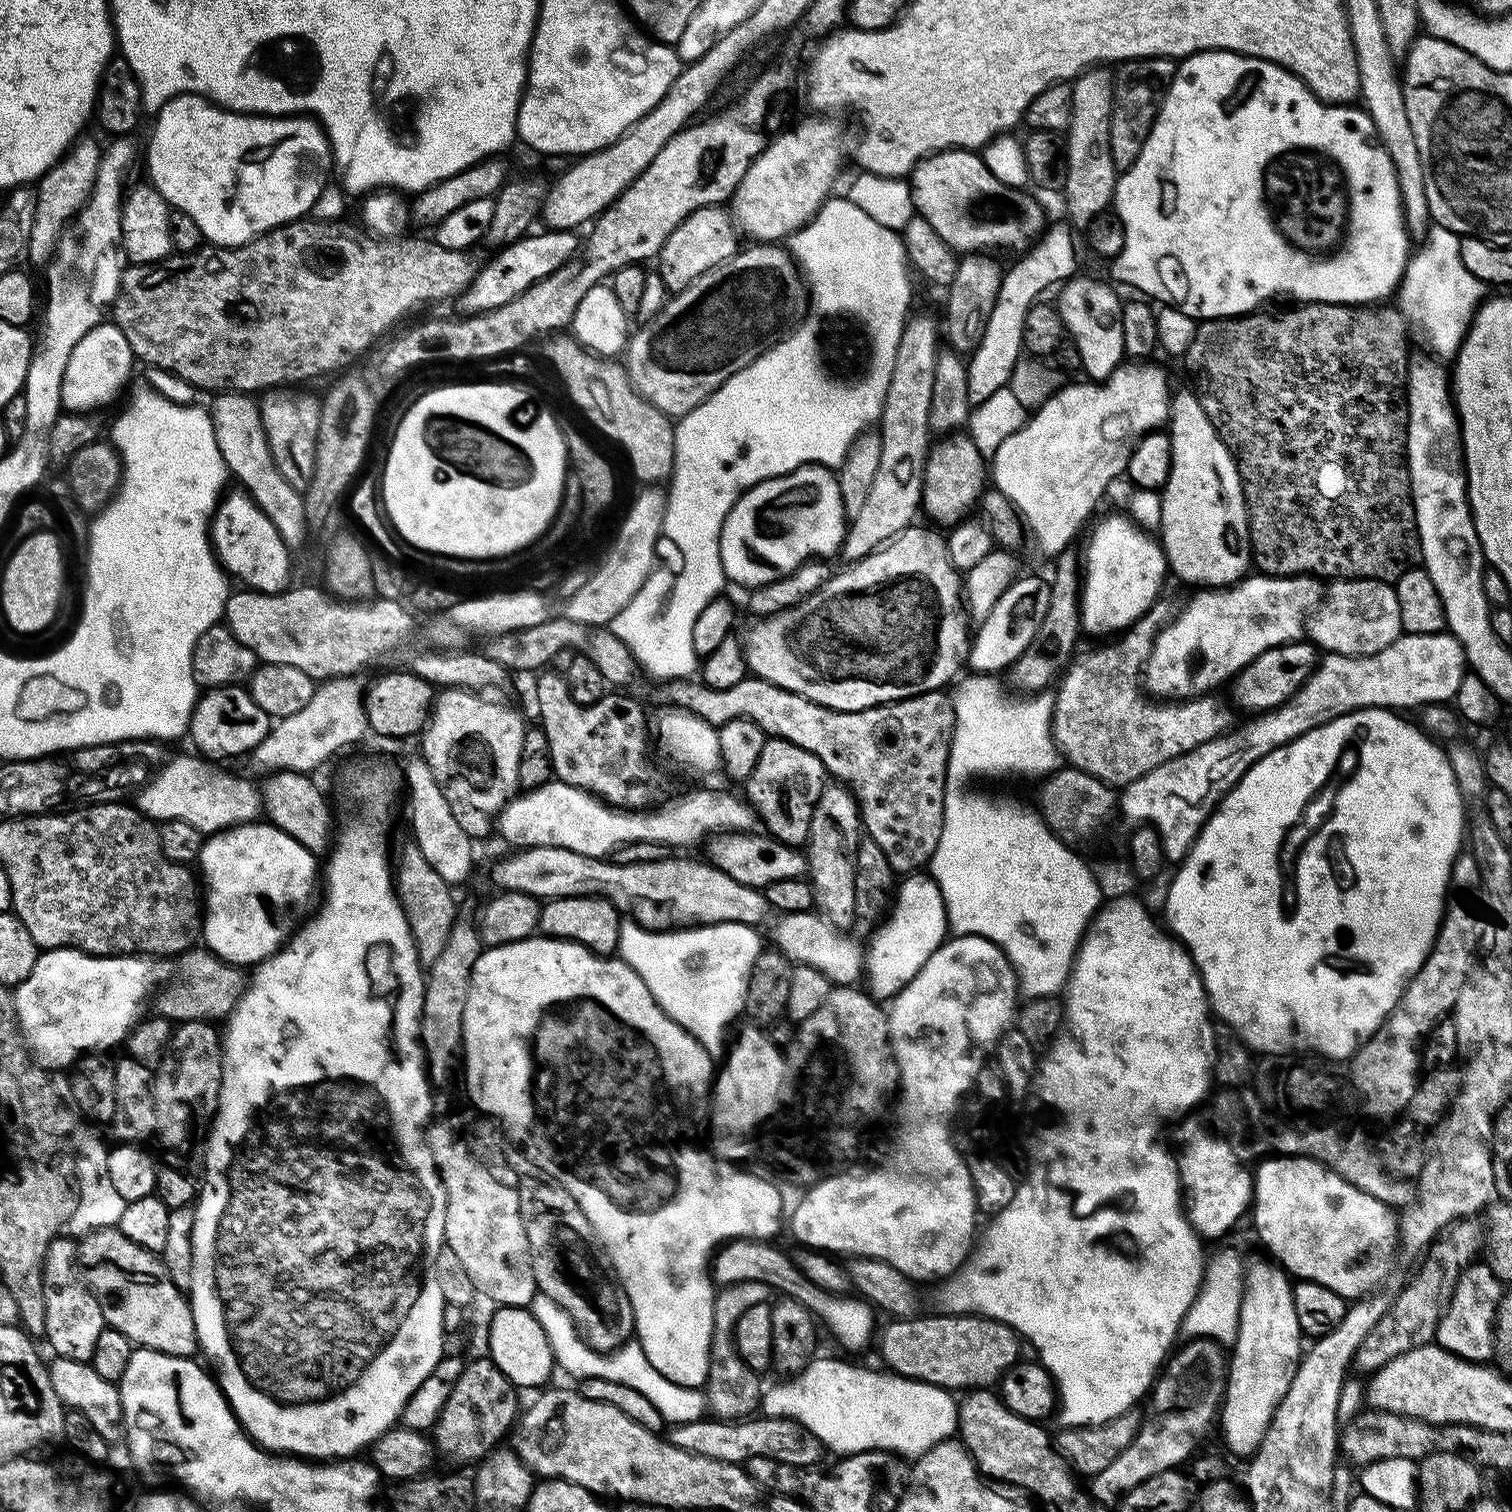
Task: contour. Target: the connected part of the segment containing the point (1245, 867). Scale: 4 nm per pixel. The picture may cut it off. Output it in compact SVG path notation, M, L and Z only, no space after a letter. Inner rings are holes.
M1360 708L1357 712L1351 712L1345 716L1334 718L1306 734L1302 734L1297 740L1291 740L1283 748L1275 748L1270 754L1266 754L1261 760L1249 768L1248 773L1235 784L1228 792L1228 795L1216 805L1216 811L1209 816L1202 829L1192 843L1192 849L1184 857L1180 868L1176 872L1176 877L1172 880L1172 885L1168 888L1168 897L1164 900L1164 920L1167 931L1175 936L1181 944L1187 948L1192 956L1196 969L1200 972L1200 979L1204 982L1204 988L1208 992L1208 999L1215 1015L1220 1016L1233 1028L1235 1035L1243 1040L1249 1048L1260 1052L1321 1052L1324 1056L1333 1056L1340 1060L1343 1056L1351 1057L1359 1049L1365 1040L1369 1040L1380 1028L1383 1028L1386 1021L1392 1015L1392 1009L1400 1003L1408 983L1424 964L1424 959L1428 957L1428 952L1432 944L1436 941L1436 932L1440 929L1440 919L1444 916L1446 899L1444 895L1449 895L1450 881L1452 878L1452 863L1462 851L1462 845L1466 840L1466 824L1464 826L1464 803L1465 797L1461 795L1459 786L1456 784L1454 771L1451 769L1450 762L1445 756L1445 749L1423 727L1411 724L1408 720L1403 720L1399 711L1391 708Z

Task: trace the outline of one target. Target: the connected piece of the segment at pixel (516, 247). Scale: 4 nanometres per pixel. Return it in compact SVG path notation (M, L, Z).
M548 230L546 234L529 234L525 237L520 237L515 243L505 245L496 255L494 260L490 261L485 267L484 265L477 271L477 276L472 281L467 291L460 294L458 303L463 313L475 314L478 312L486 312L490 309L496 309L500 305L505 305L506 302L512 301L514 297L520 296L532 284L536 284L542 278L549 276L558 268L574 256L579 249L580 241L575 237L576 234L570 230Z

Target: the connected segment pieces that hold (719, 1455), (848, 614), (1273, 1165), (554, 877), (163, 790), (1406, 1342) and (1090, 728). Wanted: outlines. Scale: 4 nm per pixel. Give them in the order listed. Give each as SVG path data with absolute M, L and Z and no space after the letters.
M759 1415L757 1418L758 1420L752 1420L756 1418L744 1418L741 1419L739 1422L733 1422L731 1420L721 1420L719 1418L703 1418L701 1420L690 1421L688 1424L677 1424L671 1430L673 1431L669 1435L667 1434L666 1440L669 1444L672 1444L674 1447L680 1447L684 1451L693 1452L695 1455L702 1455L706 1458L718 1459L722 1462L730 1463L730 1464L738 1464L741 1466L747 1465L748 1460L750 1458L774 1458L778 1462L786 1462L787 1464L794 1464L797 1466L805 1466L804 1464L812 1464L815 1462L816 1459L819 1458L820 1452L822 1453L822 1445L820 1441L814 1439L813 1436L809 1435L808 1432L804 1431L797 1424L793 1424L791 1421L779 1420L773 1416L765 1416Z
M909 526L900 532L883 548L877 548L866 558L849 563L845 572L837 571L810 598L798 602L773 616L753 619L752 625L742 635L744 662L748 671L757 680L765 680L782 690L790 690L810 702L833 708L839 712L861 712L864 708L875 708L877 704L891 704L893 700L909 700L911 696L920 696L924 692L943 689L944 684L951 685L957 679L956 671L965 667L970 651L970 620L962 611L962 576L948 557L948 545L943 535L931 532L928 528Z
M1290 1154L1294 1156L1276 1156L1273 1160L1264 1160L1260 1164L1260 1169L1254 1172L1254 1207L1250 1212L1250 1220L1256 1223L1256 1232L1260 1235L1260 1240L1273 1252L1271 1255L1275 1261L1284 1269L1285 1272L1300 1280L1312 1280L1316 1284L1326 1286L1334 1290L1340 1296L1345 1298L1364 1298L1370 1292L1374 1291L1384 1279L1392 1272L1392 1259L1398 1253L1398 1216L1393 1209L1389 1208L1387 1203L1370 1194L1366 1194L1350 1182L1343 1179L1335 1167L1327 1168L1320 1160L1311 1160L1313 1158L1308 1154Z
M558 847L521 849L512 855L490 868L490 880L499 891L526 893L539 900L572 896L605 899L648 931L725 922L755 927L772 914L763 891L736 882L702 860L669 856L652 863L618 864Z
M196 754L191 755L176 756L173 760L171 757L135 793L135 807L149 820L185 820L200 832L211 834L224 832L235 824L251 824L261 815L262 801L255 783L252 785L248 780L239 780L238 777L227 776L224 772L212 772L213 765L207 759Z
M1464 1218L1453 1223L1427 1249L1426 1255L1423 1257L1423 1259L1425 1258L1424 1265L1417 1270L1416 1277L1401 1290L1400 1297L1393 1304L1391 1302L1387 1305L1381 1320L1358 1346L1354 1359L1355 1370L1357 1368L1360 1372L1371 1374L1382 1366L1386 1366L1386 1362L1435 1341L1436 1327L1442 1314L1448 1309L1448 1304L1452 1301L1452 1295L1460 1281L1460 1275L1477 1259L1476 1251L1479 1248L1481 1251L1482 1248L1481 1233L1480 1236L1476 1233L1472 1222L1471 1219Z
M1164 598L1157 599L1131 628L1116 638L1121 640L1085 656L1077 655L1059 677L1060 689L1055 689L1052 706L1056 749L1071 767L1098 778L1103 784L1132 784L1150 774L1150 770L1210 742L1215 736L1224 735L1233 727L1233 709L1227 703L1224 705L1216 694L1180 698L1175 702L1161 702L1146 695L1141 673L1156 633L1168 623L1173 612L1174 608Z

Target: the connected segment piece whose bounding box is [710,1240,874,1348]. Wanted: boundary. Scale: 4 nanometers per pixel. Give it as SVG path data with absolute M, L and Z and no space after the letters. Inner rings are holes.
M734 1240L723 1245L710 1265L713 1281L720 1286L758 1281L767 1284L769 1289L776 1291L777 1288L780 1294L804 1305L813 1317L820 1319L821 1316L825 1326L836 1335L837 1342L844 1348L860 1348L871 1336L873 1339L873 1305L855 1295L852 1297L852 1294L828 1292L824 1288L819 1288L817 1284L812 1284L799 1263L793 1257L791 1260L782 1249L775 1248L774 1245L775 1243L762 1240Z

